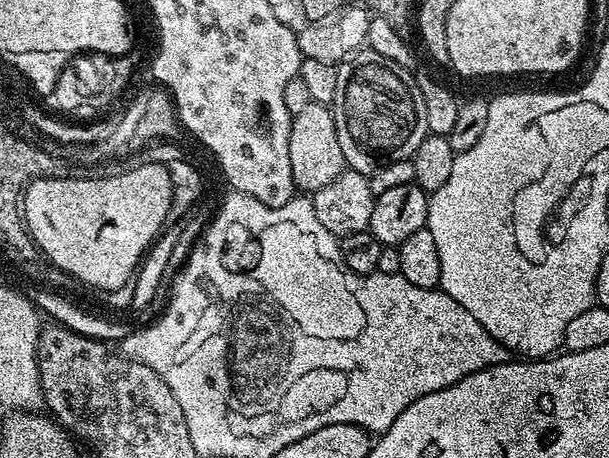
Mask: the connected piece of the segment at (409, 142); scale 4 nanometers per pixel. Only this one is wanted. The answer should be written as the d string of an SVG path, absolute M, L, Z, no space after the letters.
M369 46L363 47L337 65L336 98L332 105L336 138L340 138L340 150L347 165L355 172L369 174L377 168L397 160L409 160L416 146L428 134L428 117L424 111L424 94L420 94L418 77L411 69L376 54Z

